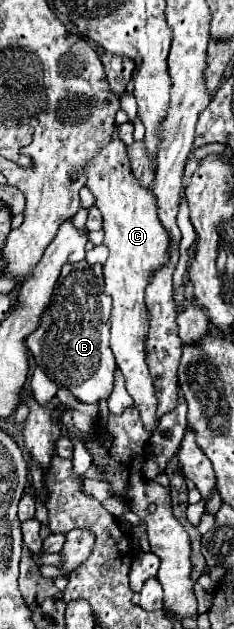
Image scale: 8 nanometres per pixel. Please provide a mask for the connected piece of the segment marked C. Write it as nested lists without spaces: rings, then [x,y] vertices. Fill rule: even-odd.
[[[118,128],[112,134],[112,140],[98,152],[86,166],[84,174],[88,178],[86,186],[96,198],[96,206],[104,218],[104,240],[110,256],[104,266],[106,294],[112,296],[112,314],[110,314],[110,348],[116,356],[116,364],[126,378],[126,390],[132,396],[136,408],[140,410],[144,426],[156,430],[156,390],[148,374],[146,352],[144,352],[144,334],[148,332],[148,310],[144,304],[144,290],[150,282],[150,276],[162,268],[168,260],[168,234],[162,228],[156,214],[156,198],[148,188],[142,188],[134,180],[130,160],[126,154],[126,144],[118,138]]]

